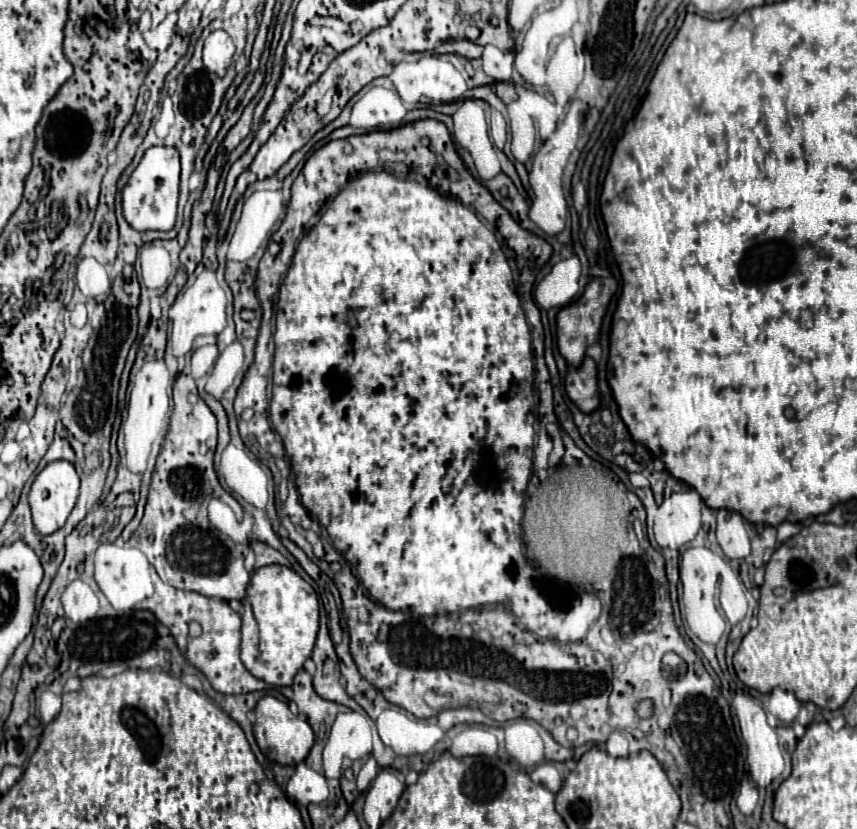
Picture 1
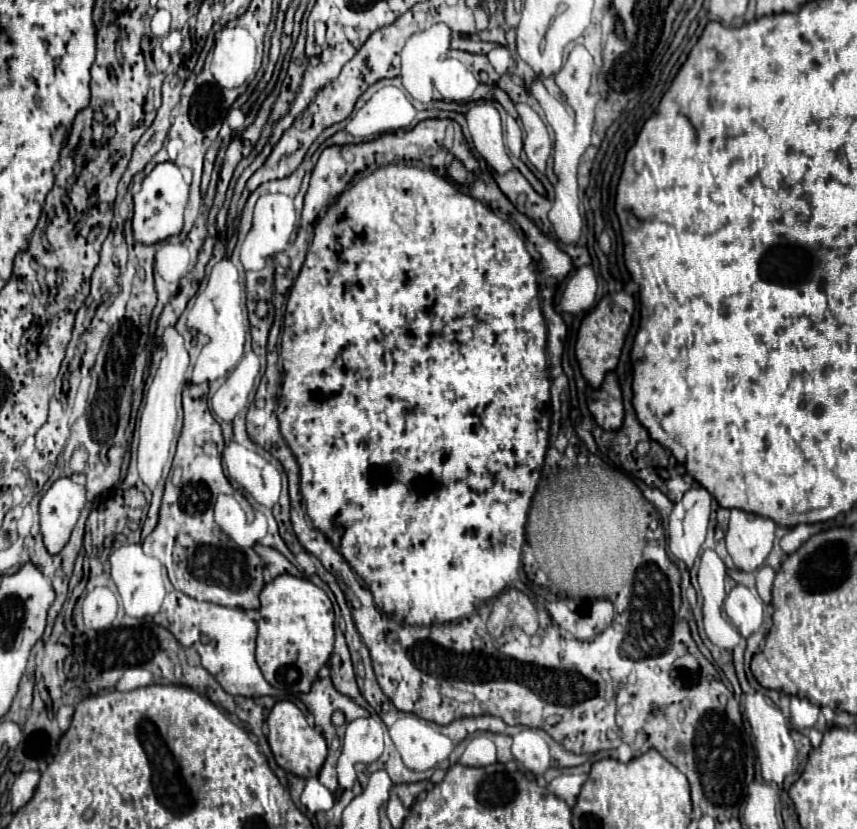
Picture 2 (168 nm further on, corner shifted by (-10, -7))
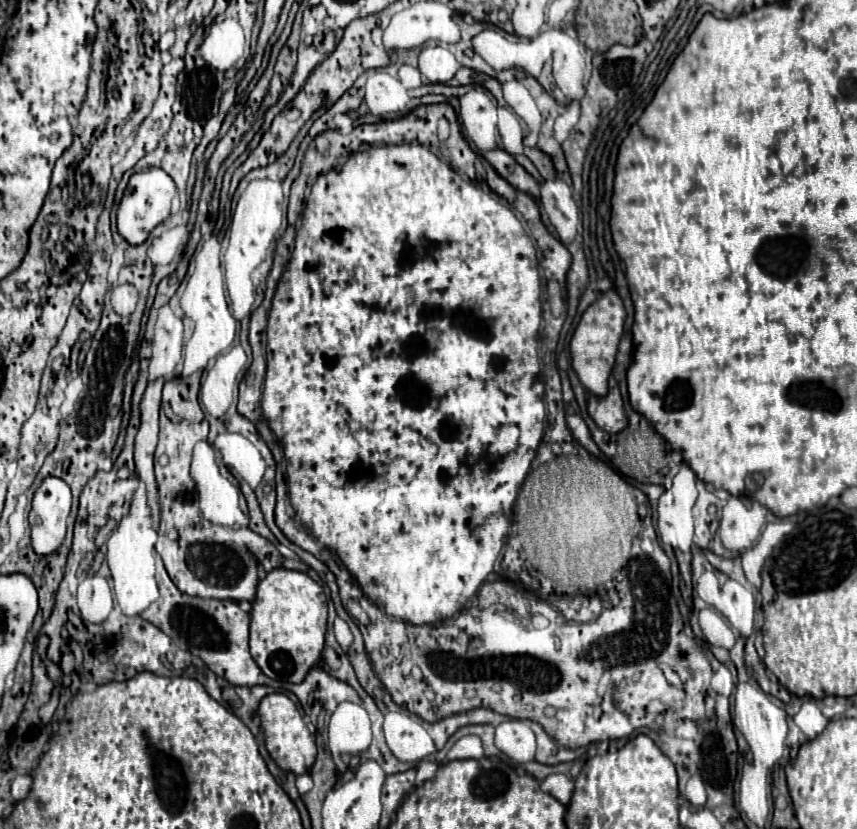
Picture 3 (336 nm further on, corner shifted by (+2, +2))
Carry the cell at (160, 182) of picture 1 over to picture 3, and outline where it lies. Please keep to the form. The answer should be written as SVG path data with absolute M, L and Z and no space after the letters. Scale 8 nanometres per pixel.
M148 168L132 174L116 216L120 236L130 244L142 244L152 232L152 228L170 216L170 204L174 196L176 196L176 184L174 180L170 180L168 172L162 172L162 168Z

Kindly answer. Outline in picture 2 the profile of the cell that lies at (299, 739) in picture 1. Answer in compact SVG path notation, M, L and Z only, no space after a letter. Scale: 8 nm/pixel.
M278 701L268 715L268 727L270 727L268 743L274 753L276 763L284 771L290 771L298 777L304 777L304 779L318 777L322 763L326 759L326 741L322 733L318 733L314 727L308 725L304 713L290 701Z

